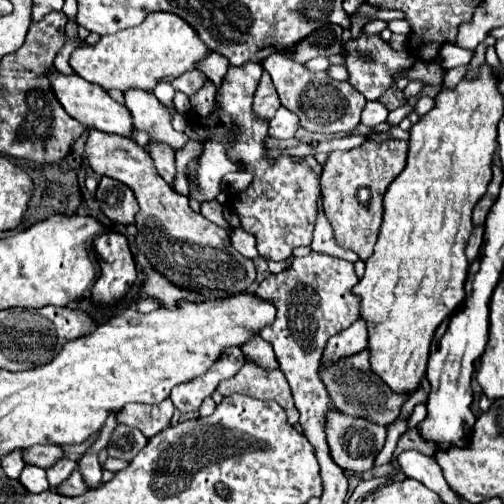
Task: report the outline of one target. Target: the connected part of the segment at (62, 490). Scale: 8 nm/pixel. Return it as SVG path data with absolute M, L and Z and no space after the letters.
M78 469L72 471L72 477L68 477L68 481L64 481L64 485L58 485L56 491L60 495L66 495L66 497L76 497L76 495L82 495L88 491L86 483L82 481L82 475L78 473Z

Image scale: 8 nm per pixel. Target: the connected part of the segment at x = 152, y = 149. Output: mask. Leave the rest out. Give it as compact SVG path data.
M148 141L148 145L144 149L148 149L148 155L152 157L160 177L172 185L174 171L176 171L176 167L174 167L174 149L170 145L156 143L156 141Z

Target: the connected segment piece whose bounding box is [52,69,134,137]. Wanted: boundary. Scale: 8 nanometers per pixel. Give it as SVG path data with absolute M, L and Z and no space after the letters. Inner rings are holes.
M54 69L52 71L52 91L56 93L56 99L60 99L60 105L64 107L64 111L72 119L80 121L82 125L94 127L94 129L104 131L104 133L116 133L116 135L130 137L132 127L134 127L130 111L124 105L116 103L102 87L98 87L94 83L88 83L78 75L64 75L64 73L58 73Z

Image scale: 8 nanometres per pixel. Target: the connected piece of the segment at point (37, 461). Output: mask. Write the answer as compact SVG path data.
M32 445L32 449L24 449L26 465L36 467L50 467L58 459L62 459L62 449L58 445Z

